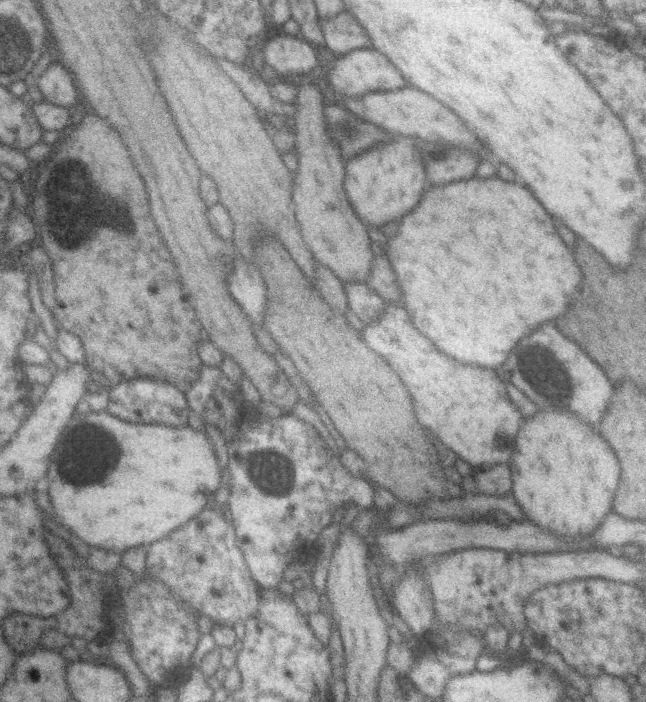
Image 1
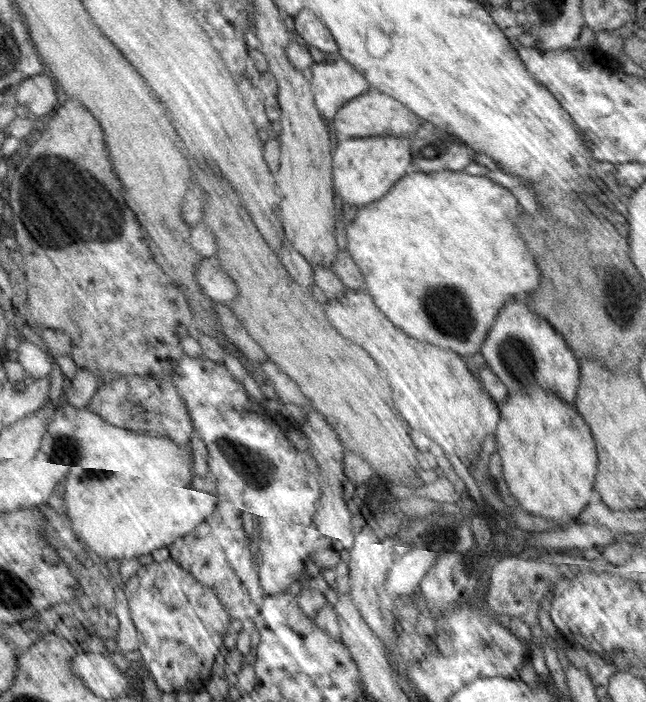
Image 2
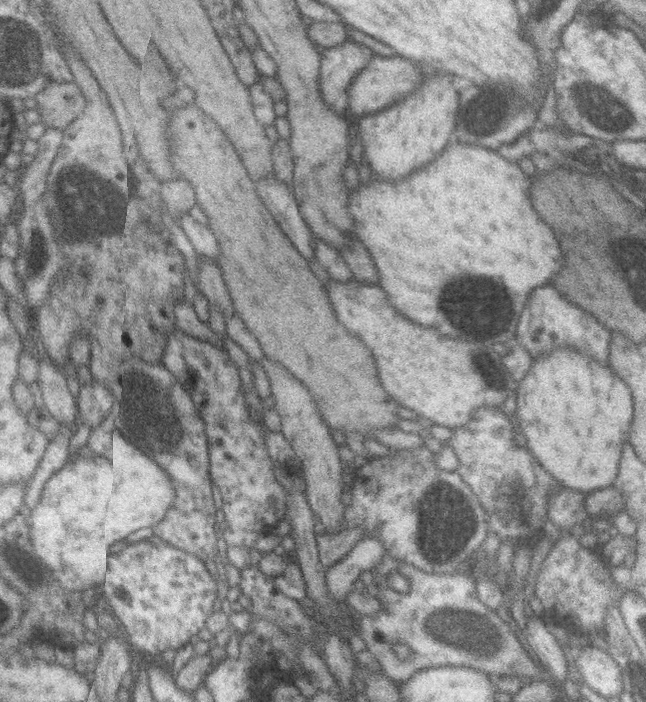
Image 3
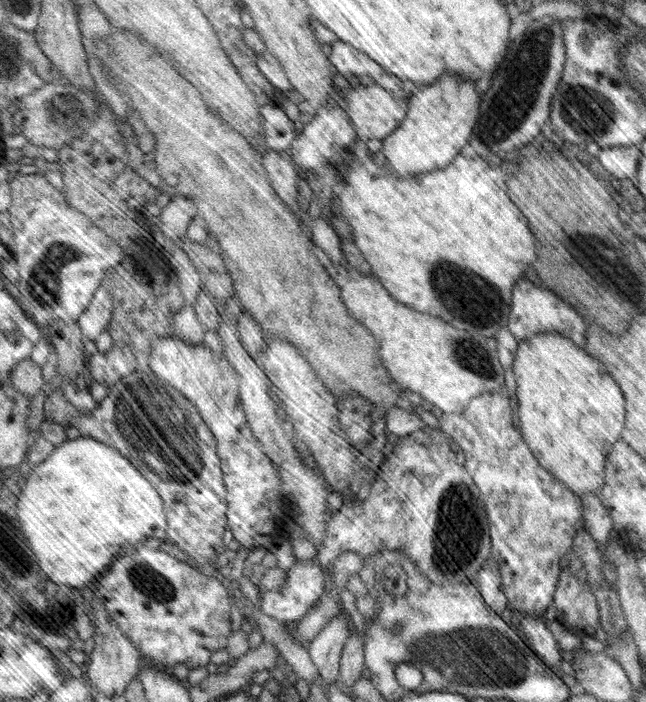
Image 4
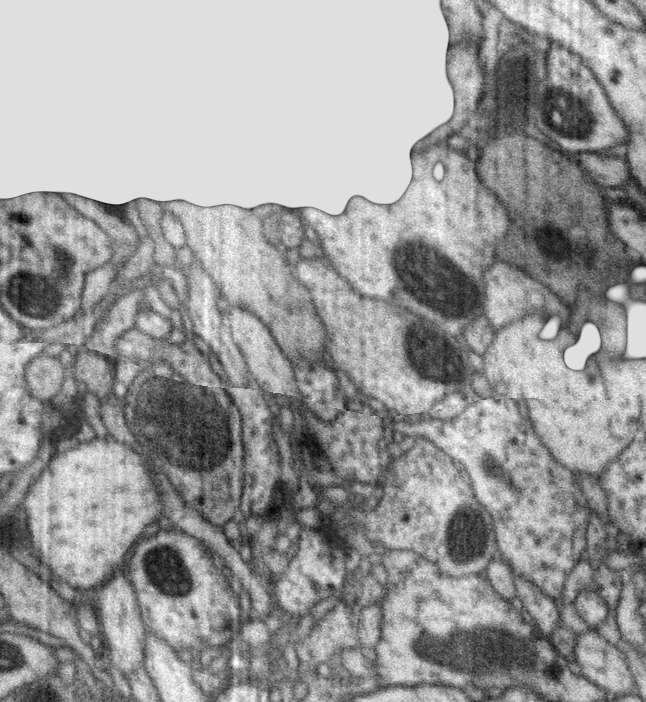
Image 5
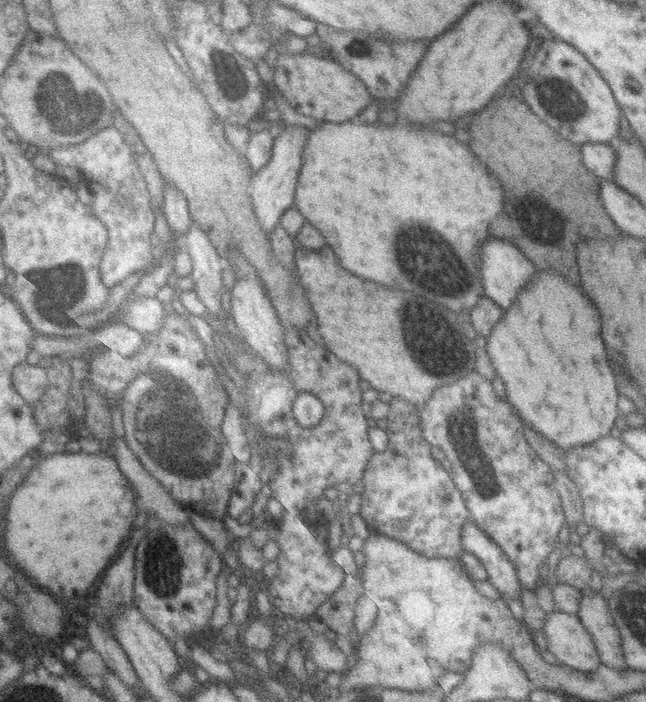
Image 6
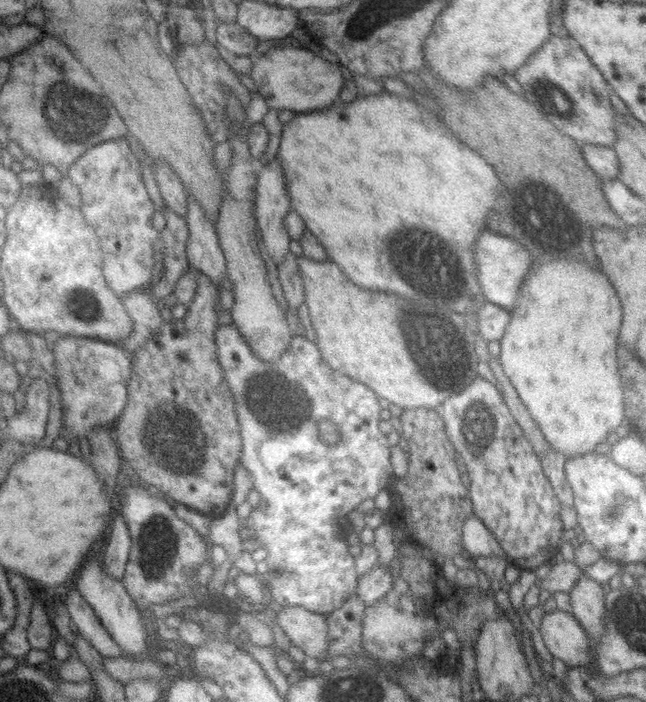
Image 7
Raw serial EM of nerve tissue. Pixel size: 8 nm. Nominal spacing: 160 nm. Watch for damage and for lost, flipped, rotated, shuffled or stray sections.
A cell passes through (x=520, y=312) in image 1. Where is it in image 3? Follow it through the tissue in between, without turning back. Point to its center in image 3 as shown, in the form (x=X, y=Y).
(x=463, y=250)

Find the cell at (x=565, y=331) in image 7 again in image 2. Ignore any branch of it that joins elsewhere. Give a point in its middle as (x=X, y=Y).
(x=549, y=460)

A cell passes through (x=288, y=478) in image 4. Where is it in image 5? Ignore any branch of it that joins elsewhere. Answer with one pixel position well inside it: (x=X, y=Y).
(x=202, y=294)

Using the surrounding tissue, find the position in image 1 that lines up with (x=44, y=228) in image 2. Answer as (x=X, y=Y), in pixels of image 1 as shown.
(x=66, y=232)

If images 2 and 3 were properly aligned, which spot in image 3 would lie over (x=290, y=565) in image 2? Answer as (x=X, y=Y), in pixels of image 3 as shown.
(x=259, y=545)

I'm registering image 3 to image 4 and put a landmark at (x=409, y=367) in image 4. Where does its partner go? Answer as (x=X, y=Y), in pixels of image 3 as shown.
(x=391, y=375)

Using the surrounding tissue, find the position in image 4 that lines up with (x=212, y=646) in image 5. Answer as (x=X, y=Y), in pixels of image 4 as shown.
(x=200, y=649)

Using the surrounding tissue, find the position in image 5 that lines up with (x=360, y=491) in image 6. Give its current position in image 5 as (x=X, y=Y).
(x=384, y=500)

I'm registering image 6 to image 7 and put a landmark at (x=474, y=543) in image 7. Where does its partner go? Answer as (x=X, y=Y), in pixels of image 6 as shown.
(x=462, y=534)

